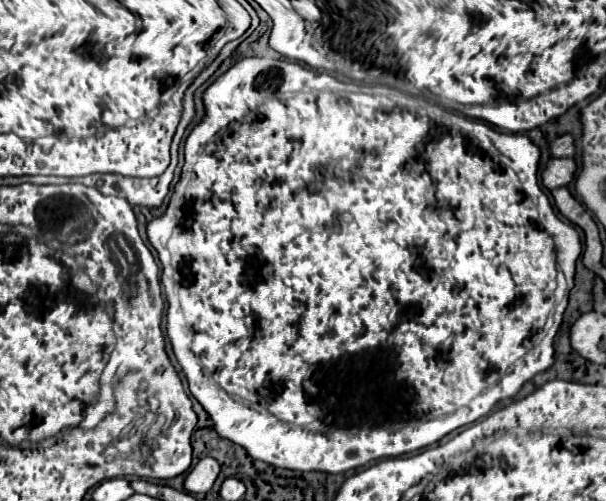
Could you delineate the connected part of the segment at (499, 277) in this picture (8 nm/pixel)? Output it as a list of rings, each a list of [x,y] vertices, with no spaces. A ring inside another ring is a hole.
[[[243,58],[243,60],[239,60],[239,62],[237,62],[237,64],[233,64],[233,66],[231,66],[231,68],[229,68],[229,70],[227,70],[227,72],[225,72],[225,74],[221,74],[221,76],[219,76],[219,78],[217,78],[217,80],[215,80],[215,82],[211,82],[211,84],[209,84],[209,86],[207,86],[207,90],[205,90],[205,92],[203,92],[203,104],[205,104],[205,114],[203,114],[203,118],[201,118],[201,122],[199,122],[199,124],[195,124],[195,128],[193,128],[193,132],[191,132],[191,134],[189,134],[189,138],[187,138],[187,139],[186,139],[186,141],[185,141],[185,149],[184,149],[184,158],[185,158],[185,163],[184,163],[184,165],[183,165],[183,167],[182,167],[182,172],[181,172],[181,178],[180,178],[180,180],[179,180],[179,181],[178,181],[178,183],[177,183],[177,184],[176,184],[176,185],[175,185],[175,187],[174,187],[174,191],[173,191],[173,193],[172,193],[172,196],[171,196],[171,198],[170,198],[170,202],[169,202],[169,206],[167,206],[167,210],[165,210],[165,214],[161,214],[161,216],[159,216],[159,218],[155,218],[155,220],[151,220],[151,222],[149,222],[149,226],[147,226],[147,236],[149,236],[149,242],[151,242],[151,244],[153,244],[153,248],[155,248],[155,250],[157,250],[157,254],[159,254],[159,260],[161,260],[161,264],[163,264],[163,274],[161,274],[161,284],[163,284],[163,294],[164,294],[164,297],[165,297],[165,300],[166,300],[166,301],[167,301],[167,302],[166,302],[166,304],[167,304],[167,310],[166,310],[166,320],[167,320],[167,323],[166,323],[166,335],[167,335],[167,338],[169,338],[169,342],[171,342],[171,346],[173,346],[173,352],[175,352],[175,358],[177,358],[177,362],[179,362],[179,366],[181,366],[181,370],[183,370],[183,374],[185,374],[185,378],[187,378],[187,384],[189,384],[189,392],[191,392],[191,394],[193,394],[193,396],[195,396],[195,398],[197,398],[197,400],[199,400],[199,404],[201,404],[201,406],[203,406],[203,410],[205,410],[205,412],[207,412],[207,414],[209,414],[209,416],[211,416],[211,420],[213,420],[213,424],[215,424],[215,432],[217,432],[217,434],[219,434],[219,436],[221,436],[221,438],[227,438],[227,440],[231,440],[231,442],[235,442],[235,444],[239,444],[239,446],[243,446],[243,448],[245,448],[245,450],[247,450],[247,452],[249,452],[249,456],[251,456],[251,458],[253,458],[253,460],[261,460],[261,462],[265,462],[265,464],[271,464],[271,466],[277,466],[277,468],[287,468],[287,470],[299,470],[299,472],[327,472],[327,474],[341,474],[341,472],[347,472],[347,470],[353,470],[353,468],[359,468],[359,466],[365,466],[365,464],[369,464],[369,462],[373,462],[373,460],[379,460],[379,458],[393,458],[393,456],[401,456],[401,454],[407,454],[407,452],[417,452],[417,450],[423,450],[423,448],[427,448],[427,446],[431,446],[431,444],[435,444],[435,442],[439,442],[439,440],[441,440],[441,438],[443,438],[443,436],[447,436],[447,434],[449,434],[449,432],[453,432],[453,430],[457,430],[457,428],[461,428],[461,426],[467,426],[467,424],[473,424],[473,422],[477,422],[477,420],[479,420],[479,418],[483,418],[483,416],[487,416],[487,414],[489,414],[489,412],[491,412],[491,408],[493,408],[493,406],[495,406],[495,404],[497,404],[497,402],[499,402],[499,400],[503,400],[503,398],[511,398],[511,396],[515,396],[515,394],[517,394],[517,392],[519,392],[519,388],[521,388],[521,386],[523,386],[523,384],[525,384],[525,382],[527,382],[527,380],[531,380],[531,378],[533,378],[533,376],[535,376],[535,374],[539,374],[539,372],[543,372],[543,370],[547,370],[547,368],[549,368],[549,366],[551,366],[551,364],[553,364],[553,362],[555,362],[555,346],[553,346],[553,340],[555,340],[555,336],[557,336],[557,332],[559,332],[559,326],[561,326],[561,318],[563,318],[563,312],[565,312],[565,306],[567,306],[567,296],[565,296],[565,298],[563,298],[563,300],[561,300],[561,302],[559,302],[559,304],[557,304],[557,307],[555,307],[555,288],[557,288],[557,272],[558,272],[558,269],[559,269],[559,268],[561,268],[561,270],[563,270],[563,274],[564,274],[564,276],[565,276],[565,279],[566,279],[566,281],[567,281],[567,288],[568,288],[568,289],[569,289],[569,291],[570,291],[570,290],[571,290],[571,289],[572,289],[572,288],[573,288],[573,287],[574,287],[574,279],[575,279],[575,264],[577,264],[577,260],[579,260],[579,256],[581,256],[581,252],[583,252],[583,248],[581,248],[581,238],[579,238],[579,232],[577,232],[577,230],[575,230],[575,226],[573,226],[573,224],[571,224],[571,222],[567,222],[567,220],[563,220],[563,218],[559,218],[559,216],[557,216],[557,214],[555,214],[555,212],[553,212],[553,208],[551,208],[551,204],[549,204],[549,200],[547,200],[547,196],[545,196],[545,194],[543,194],[543,190],[541,190],[541,188],[539,188],[539,174],[537,174],[537,172],[539,172],[539,160],[541,160],[541,148],[539,148],[539,146],[537,146],[537,144],[533,144],[533,140],[531,140],[531,138],[529,138],[529,136],[525,136],[525,134],[503,134],[503,132],[497,132],[497,129],[496,129],[496,128],[495,128],[495,127],[493,127],[493,126],[491,126],[491,125],[489,125],[489,124],[488,124],[488,123],[485,123],[485,122],[483,122],[483,121],[480,121],[480,120],[469,120],[469,118],[463,118],[463,116],[455,116],[455,114],[451,114],[451,112],[447,112],[447,110],[443,110],[443,108],[441,108],[441,106],[437,106],[437,104],[431,104],[431,102],[427,102],[427,100],[425,100],[425,98],[419,98],[419,96],[409,96],[409,94],[403,94],[403,92],[399,92],[399,90],[393,90],[393,88],[387,88],[387,86],[357,86],[357,84],[351,84],[351,82],[339,82],[339,80],[337,80],[337,78],[333,78],[333,76],[329,76],[329,74],[313,74],[313,72],[311,72],[311,70],[307,70],[307,68],[303,68],[303,66],[299,66],[299,64],[293,64],[293,62],[287,62],[287,60],[271,60],[271,58]],[[463,126],[467,126],[467,128],[475,128],[475,130],[481,130],[481,128],[483,128],[483,132],[485,132],[485,134],[486,134],[486,136],[473,136],[473,130],[471,130],[471,132],[467,132],[467,130],[465,130],[465,128],[463,128]],[[535,206],[537,206],[537,208],[539,208],[539,224],[541,224],[541,226],[543,226],[543,228],[545,228],[545,230],[547,230],[547,232],[549,232],[549,234],[551,234],[551,236],[547,236],[547,232],[543,232],[543,228],[539,228],[539,224],[537,224],[537,208],[535,208]],[[543,328],[545,328],[545,333],[547,333],[547,336],[545,336],[545,338],[543,338],[543,340],[541,340],[541,342],[537,342],[537,340],[535,340],[535,338],[537,338],[537,334],[539,334],[539,332],[541,332],[541,330],[543,330]]]

